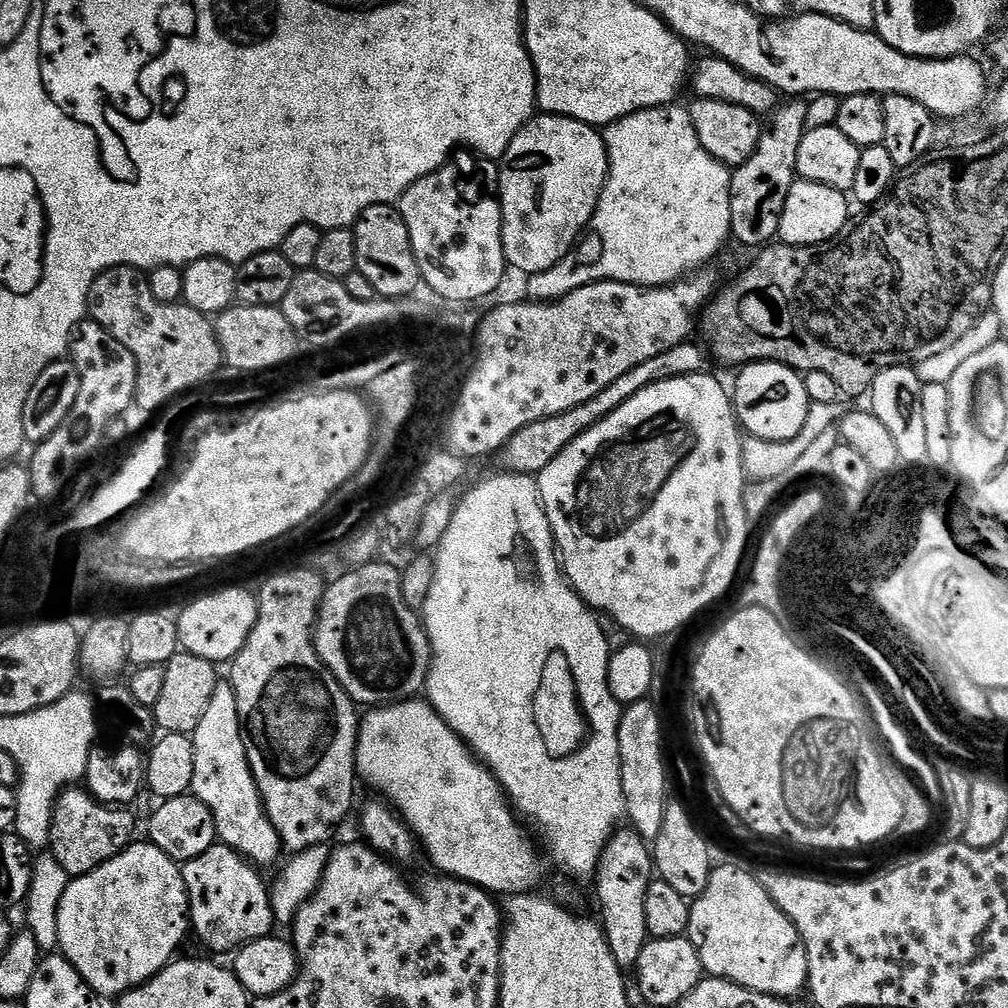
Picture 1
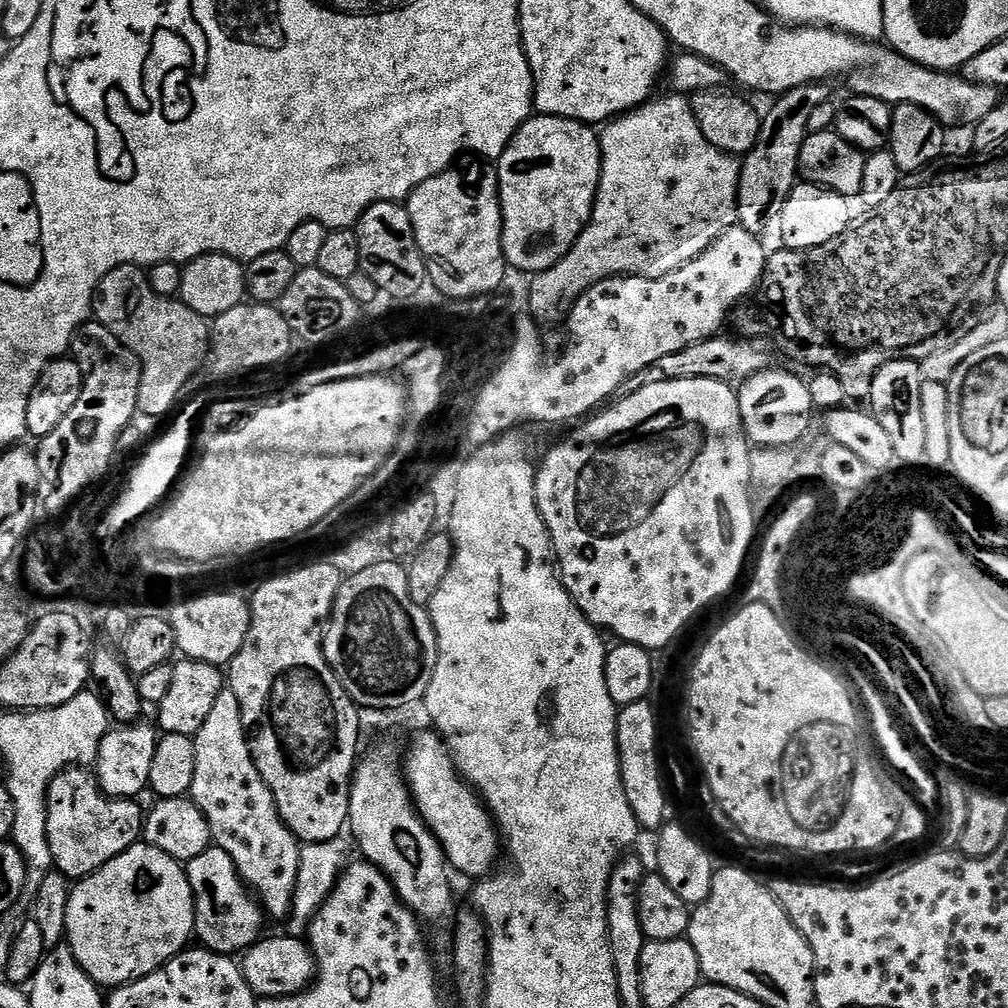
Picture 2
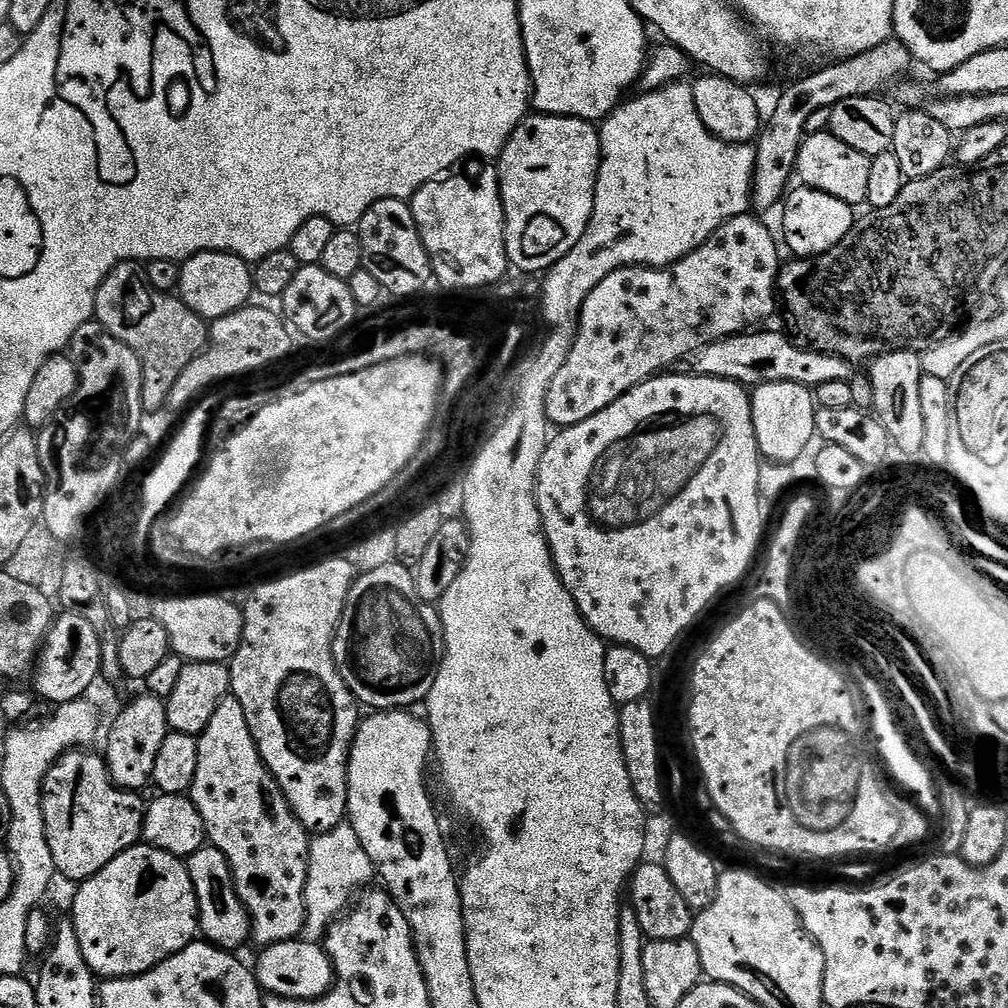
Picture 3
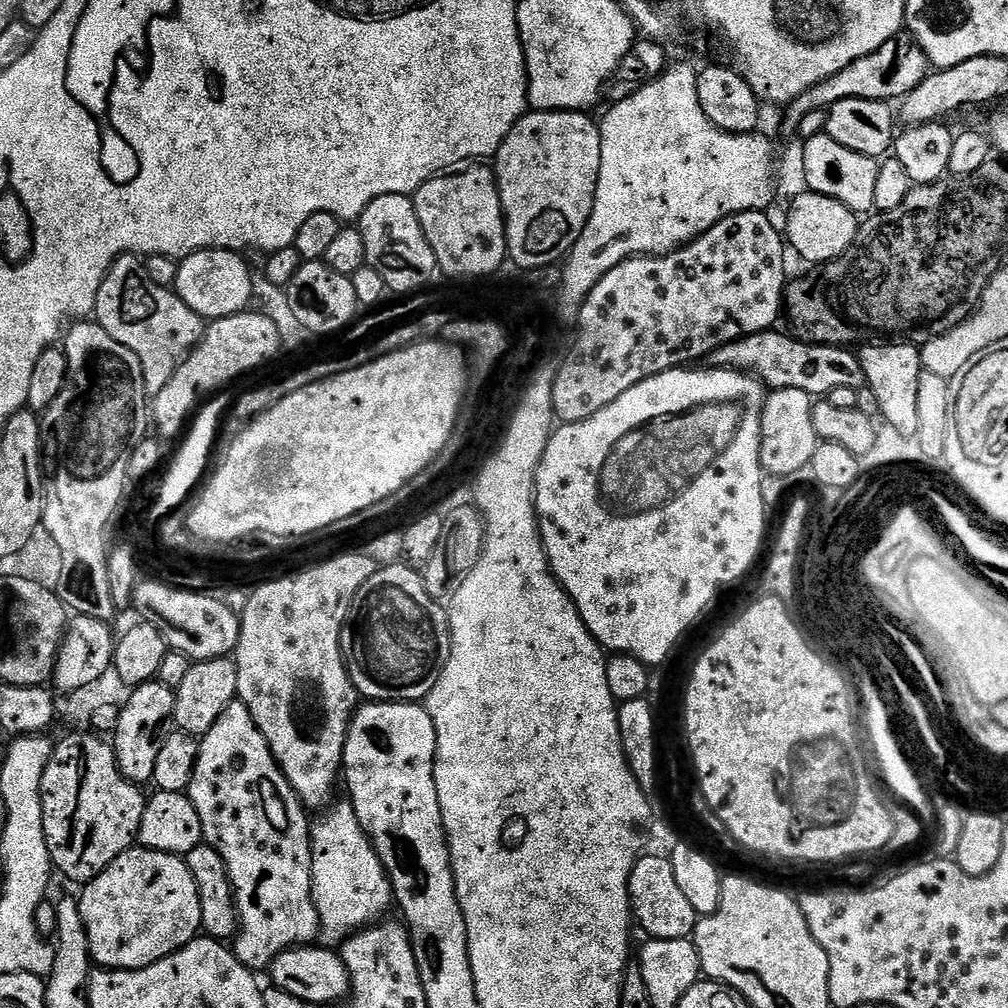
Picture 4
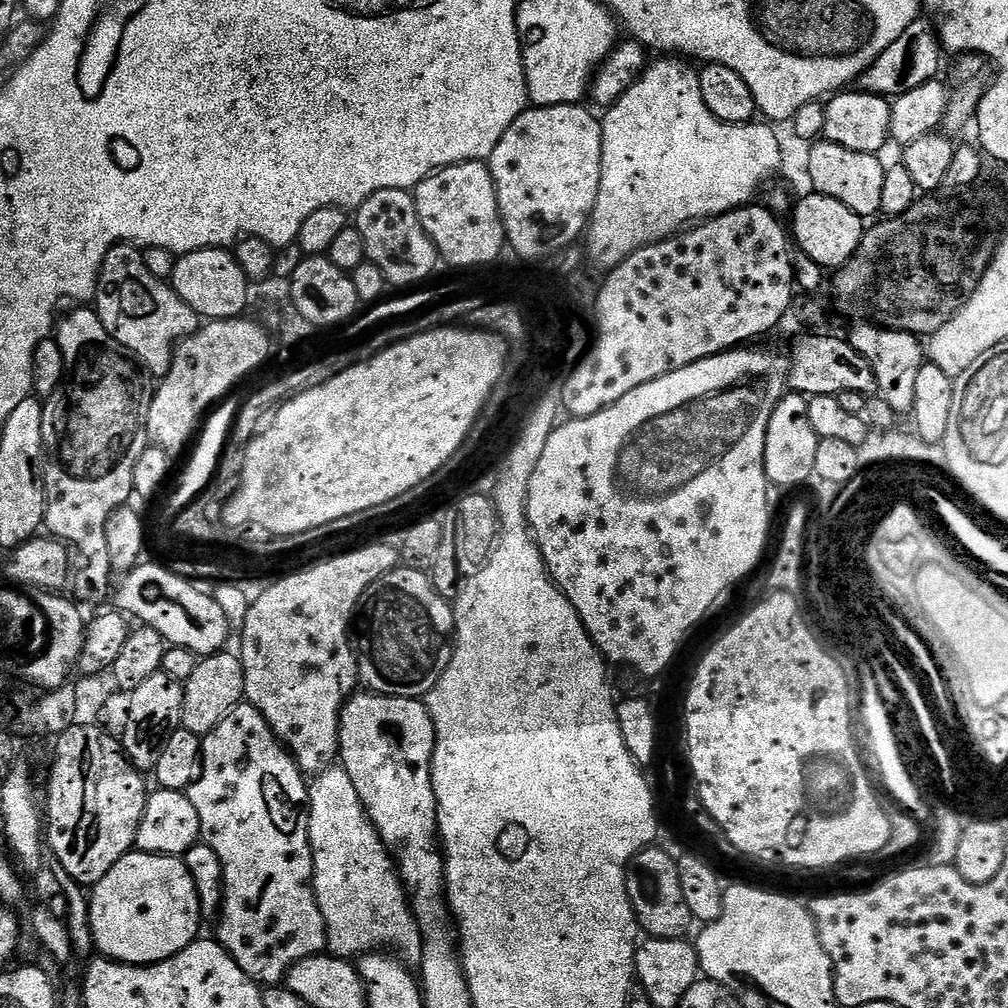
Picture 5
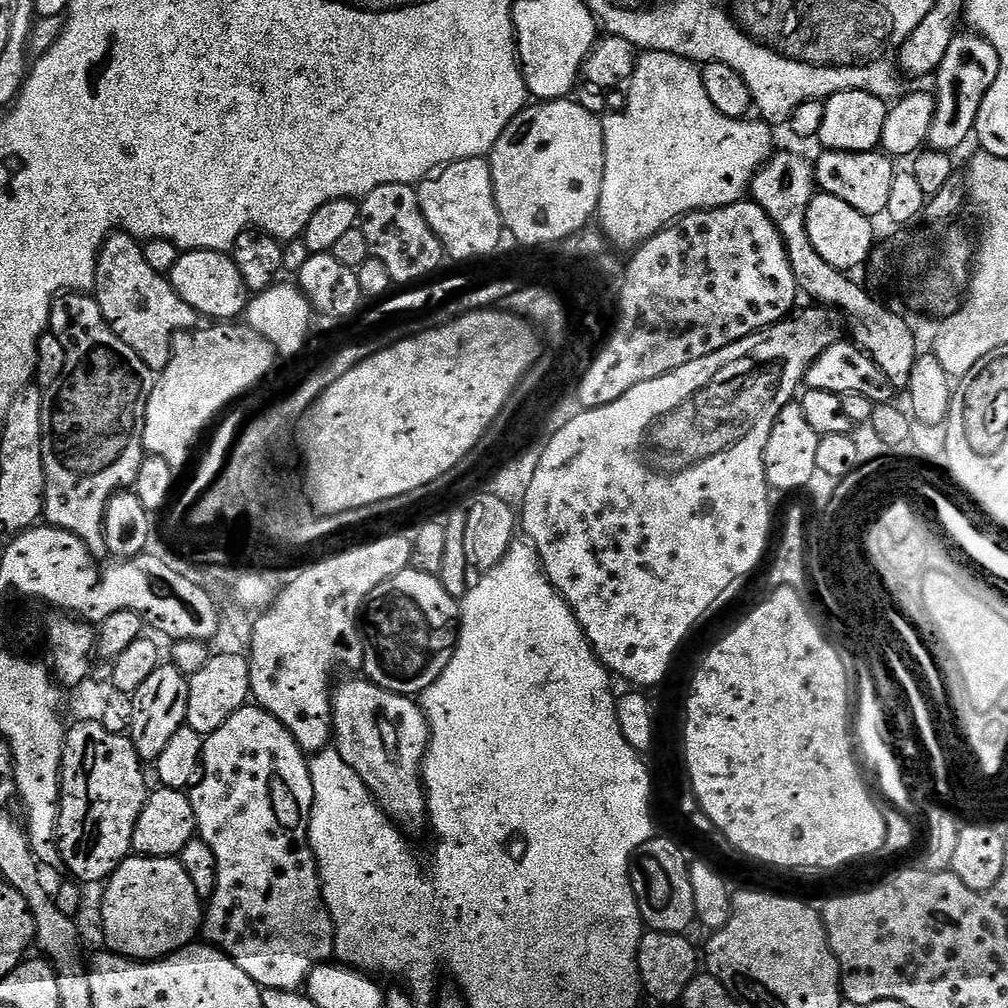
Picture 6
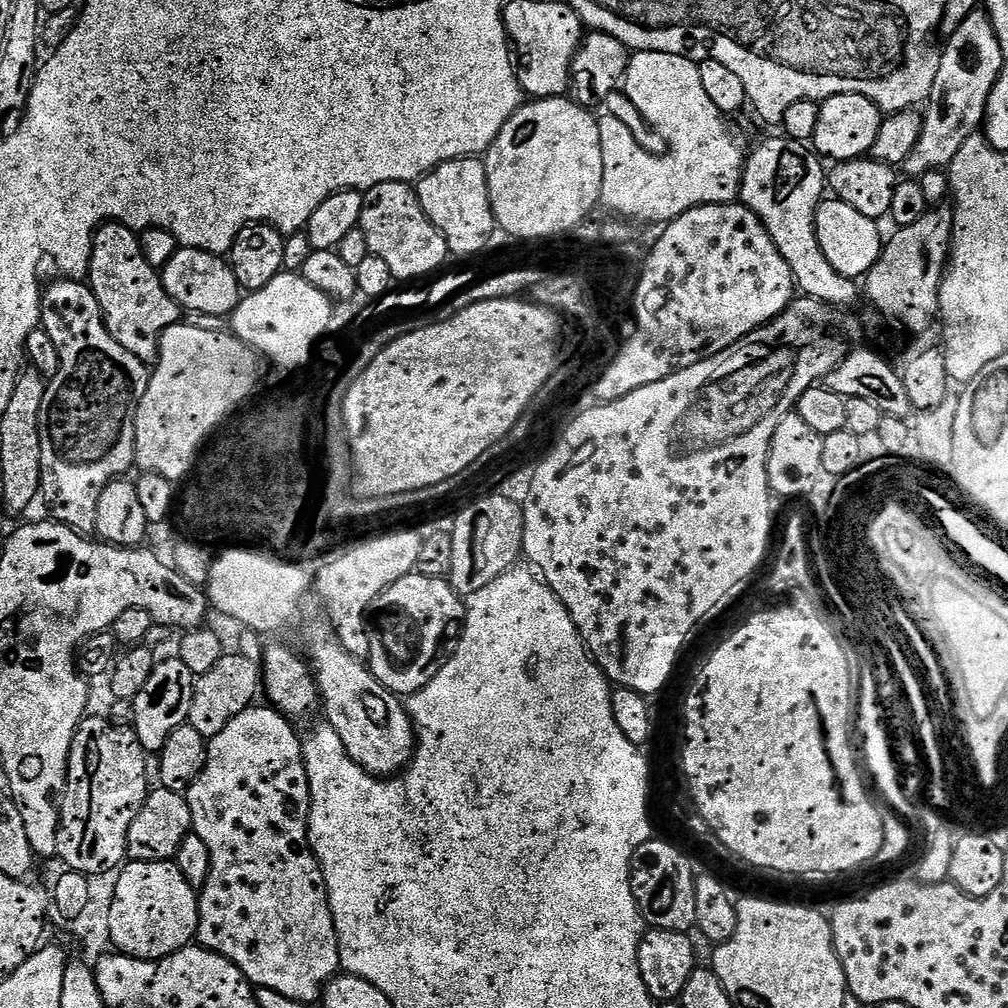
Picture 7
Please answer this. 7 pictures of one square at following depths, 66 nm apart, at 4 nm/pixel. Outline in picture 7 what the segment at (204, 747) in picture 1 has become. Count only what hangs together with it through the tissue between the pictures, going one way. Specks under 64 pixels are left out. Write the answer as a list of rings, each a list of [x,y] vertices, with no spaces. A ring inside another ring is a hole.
[[[253,706],[242,710],[234,722],[228,723],[222,734],[208,740],[208,760],[199,778],[187,790],[188,805],[192,815],[192,832],[202,842],[206,842],[206,850],[210,850],[210,874],[203,888],[198,892],[200,921],[196,927],[196,940],[199,947],[208,948],[219,956],[224,956],[248,979],[248,983],[256,988],[269,988],[286,998],[294,998],[302,1006],[308,1006],[321,999],[324,985],[337,975],[342,968],[342,953],[338,950],[338,934],[334,930],[334,918],[328,901],[328,891],[324,885],[324,875],[312,848],[308,845],[308,811],[312,805],[312,795],[308,785],[308,775],[304,765],[304,745],[301,737],[296,737],[293,721],[276,711],[271,706]]]

